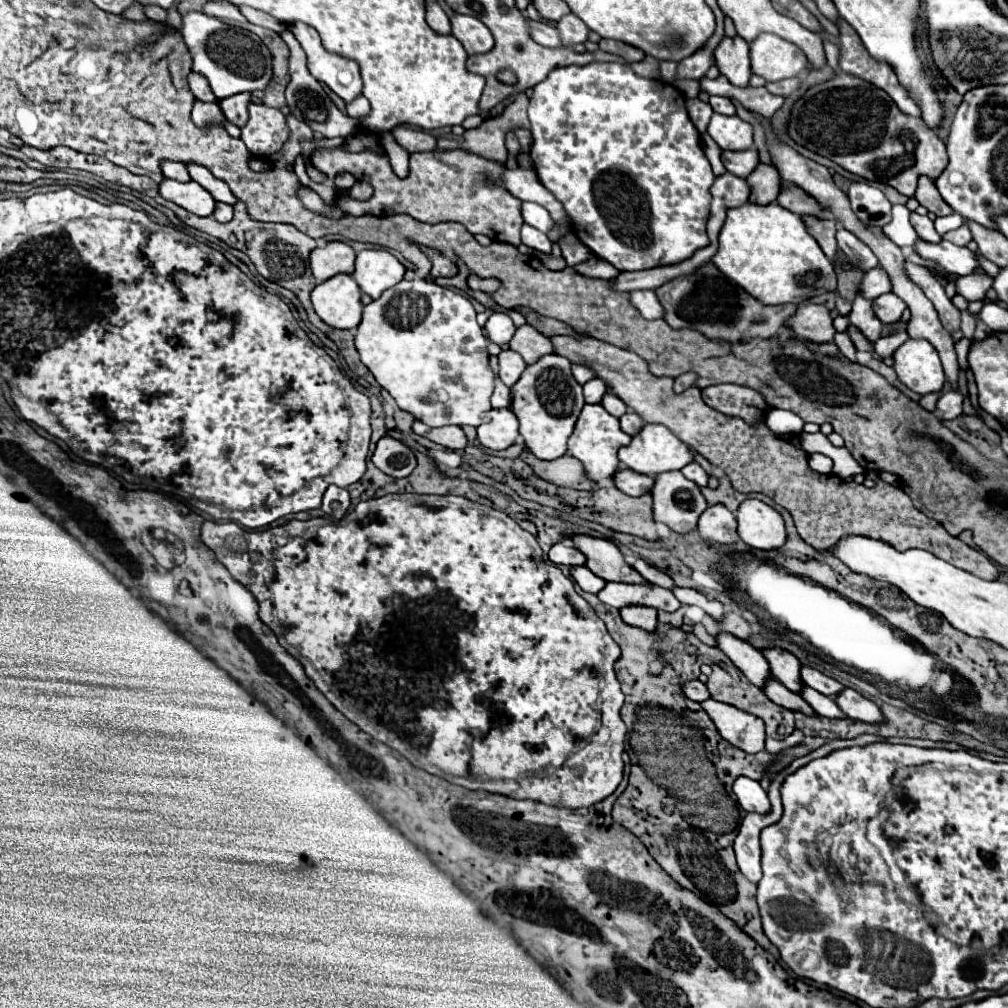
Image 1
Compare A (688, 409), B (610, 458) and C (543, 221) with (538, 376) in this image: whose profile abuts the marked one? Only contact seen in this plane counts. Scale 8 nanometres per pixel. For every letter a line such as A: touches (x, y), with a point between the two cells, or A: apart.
A: touches (564, 357)
B: touches (574, 428)
C: apart

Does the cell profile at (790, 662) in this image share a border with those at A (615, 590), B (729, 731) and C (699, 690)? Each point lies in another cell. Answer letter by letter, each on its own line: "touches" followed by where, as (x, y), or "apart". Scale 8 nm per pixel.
A: apart
B: apart
C: apart

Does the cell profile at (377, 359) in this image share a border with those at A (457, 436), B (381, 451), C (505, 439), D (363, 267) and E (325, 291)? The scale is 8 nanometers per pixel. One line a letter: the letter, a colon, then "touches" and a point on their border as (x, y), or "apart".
A: touches (436, 427)
B: apart
C: touches (486, 419)
D: touches (388, 288)
E: touches (360, 320)

